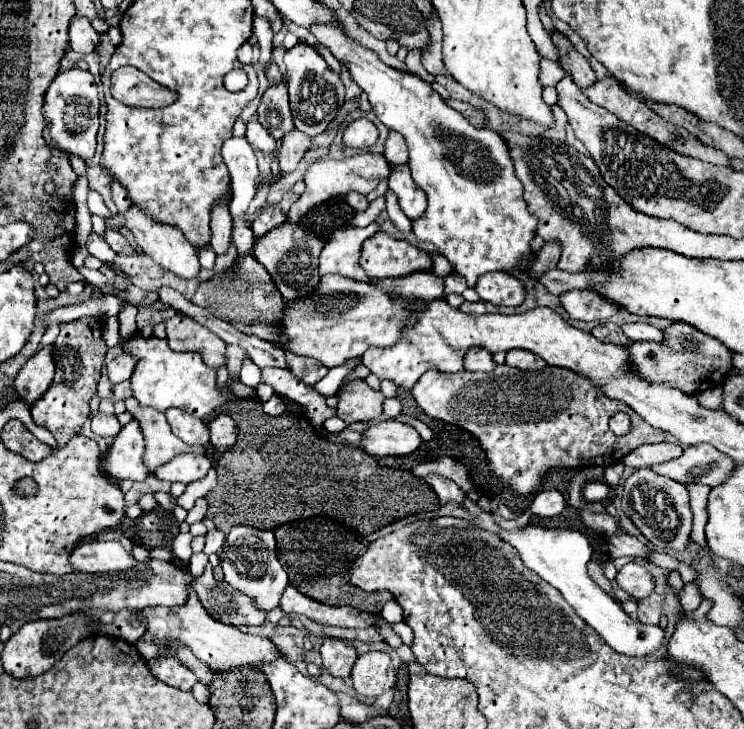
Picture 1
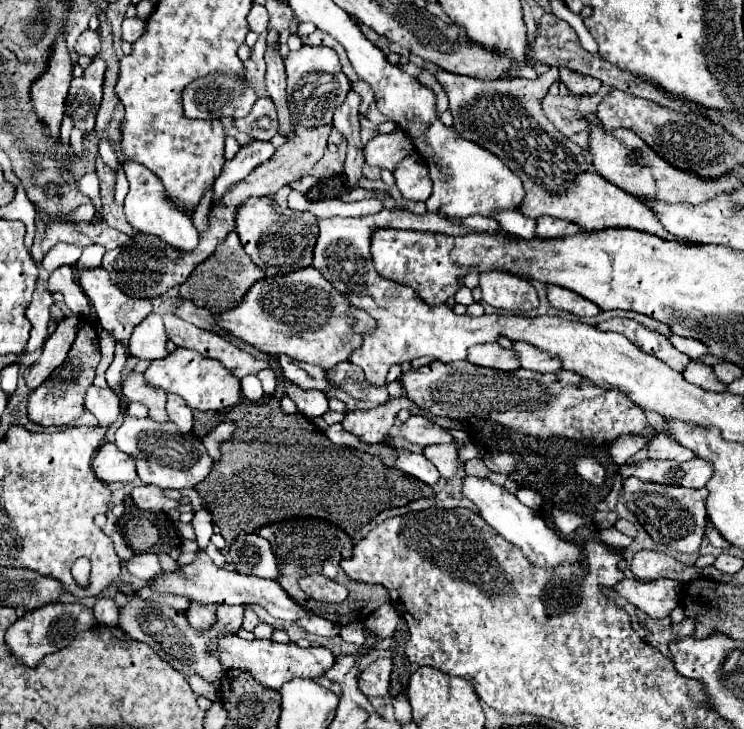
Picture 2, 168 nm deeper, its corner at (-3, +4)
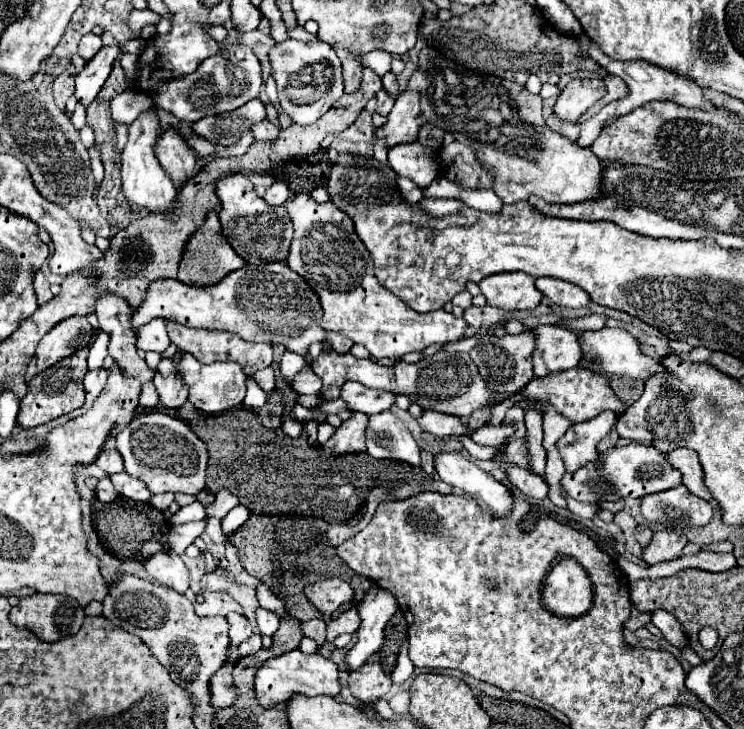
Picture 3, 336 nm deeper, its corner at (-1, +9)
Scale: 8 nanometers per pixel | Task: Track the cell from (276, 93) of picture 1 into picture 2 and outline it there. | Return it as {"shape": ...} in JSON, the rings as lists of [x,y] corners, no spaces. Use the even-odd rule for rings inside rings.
{"shape":[[[258,98],[252,112],[236,120],[238,128],[256,140],[270,140],[278,134],[278,120],[276,120],[276,106],[272,98]]]}

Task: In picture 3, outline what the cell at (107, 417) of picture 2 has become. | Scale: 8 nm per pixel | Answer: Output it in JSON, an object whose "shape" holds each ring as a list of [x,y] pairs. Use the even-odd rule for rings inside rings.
{"shape":[[[106,369],[88,371],[86,377],[84,377],[84,389],[86,389],[86,393],[90,393],[92,397],[98,397],[100,391],[104,389],[104,385],[106,385],[106,377],[108,377]]]}

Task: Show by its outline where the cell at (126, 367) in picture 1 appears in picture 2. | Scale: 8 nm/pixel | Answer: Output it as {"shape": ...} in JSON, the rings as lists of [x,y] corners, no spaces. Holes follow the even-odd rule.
{"shape":[[[150,314],[144,318],[132,332],[132,338],[128,342],[128,352],[134,358],[140,360],[156,360],[164,358],[168,354],[166,350],[166,332],[162,318],[158,314]]]}

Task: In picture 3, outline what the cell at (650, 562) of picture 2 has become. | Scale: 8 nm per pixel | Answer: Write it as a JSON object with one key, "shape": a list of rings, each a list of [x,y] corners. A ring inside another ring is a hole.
{"shape":[[[672,529],[666,531],[658,531],[652,537],[650,547],[644,549],[644,561],[648,565],[656,565],[660,561],[672,561],[676,557],[680,557],[682,547],[688,543],[684,533],[676,533]]]}

